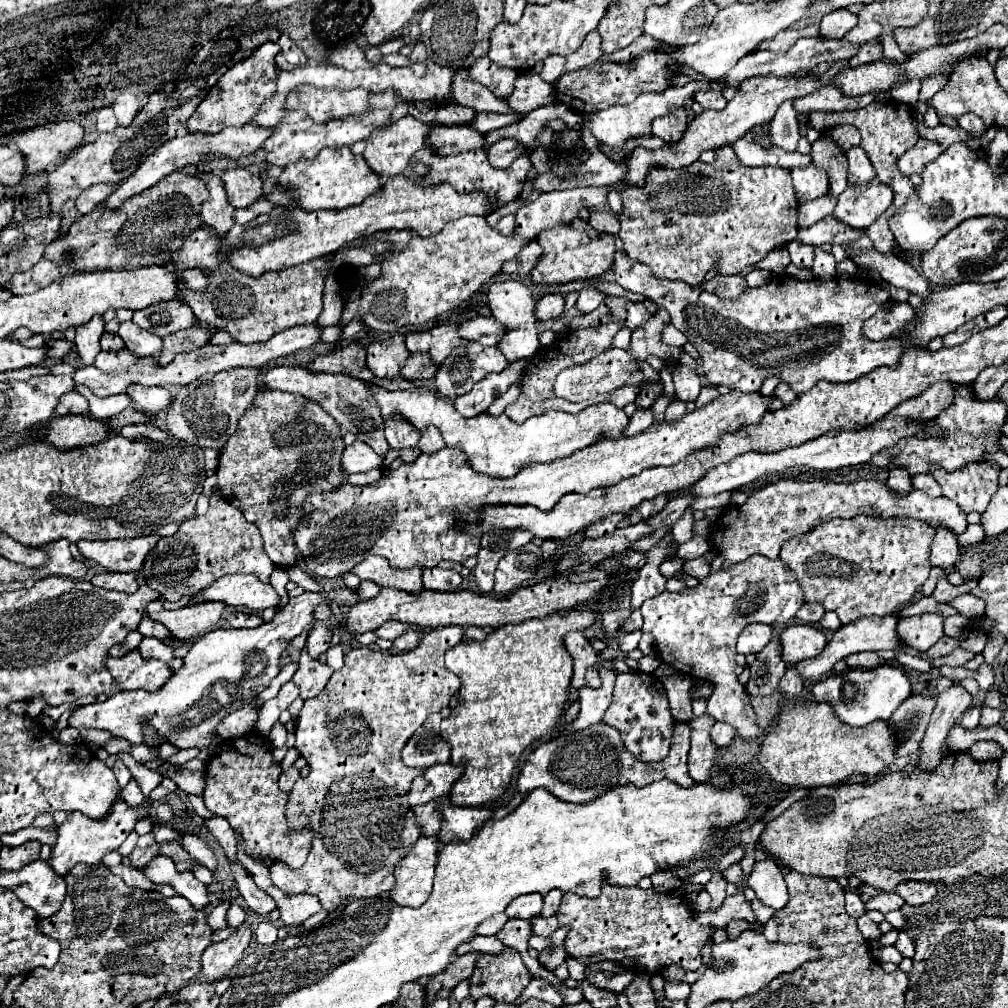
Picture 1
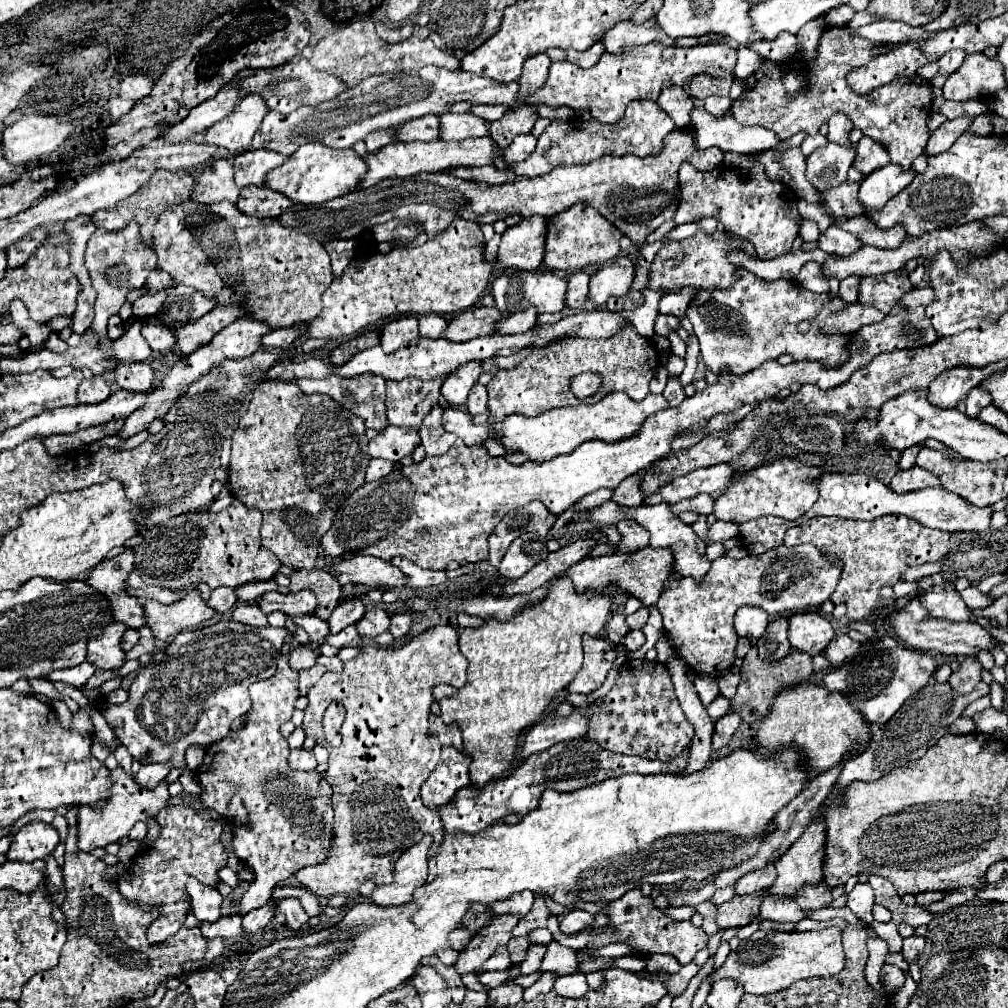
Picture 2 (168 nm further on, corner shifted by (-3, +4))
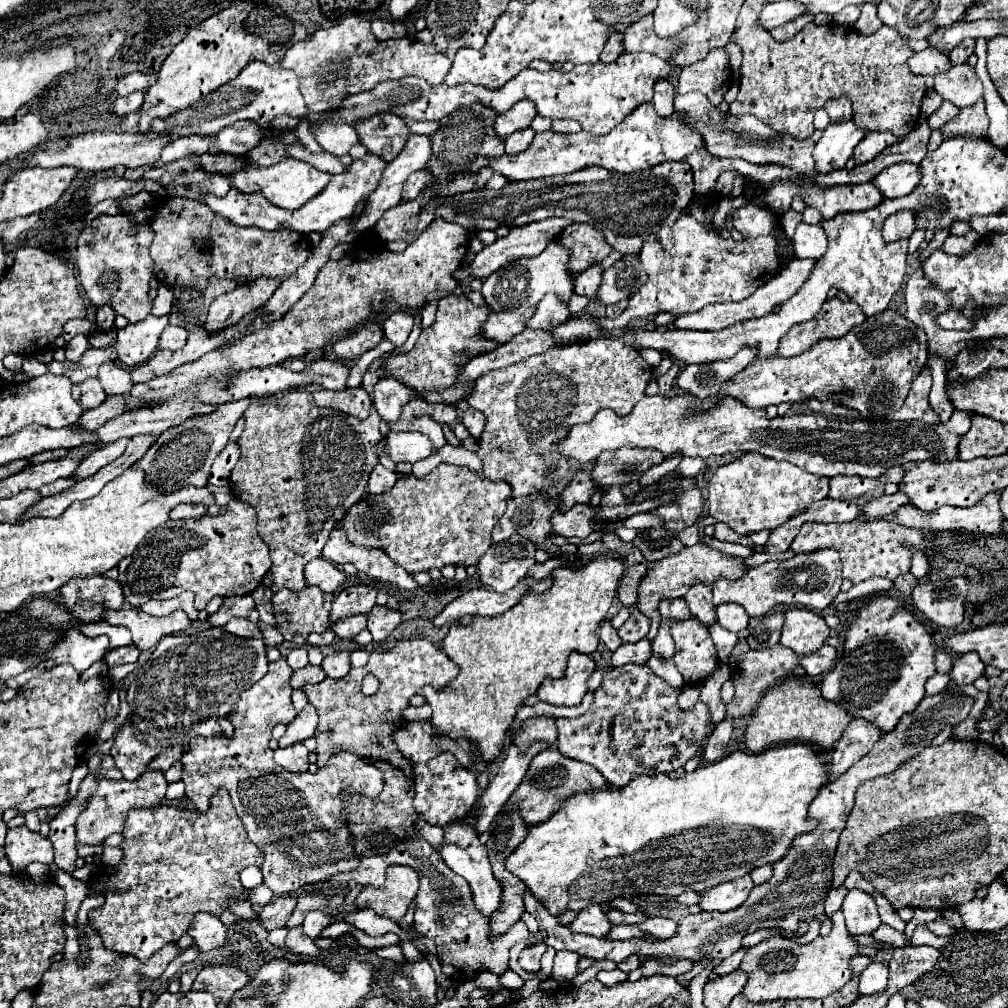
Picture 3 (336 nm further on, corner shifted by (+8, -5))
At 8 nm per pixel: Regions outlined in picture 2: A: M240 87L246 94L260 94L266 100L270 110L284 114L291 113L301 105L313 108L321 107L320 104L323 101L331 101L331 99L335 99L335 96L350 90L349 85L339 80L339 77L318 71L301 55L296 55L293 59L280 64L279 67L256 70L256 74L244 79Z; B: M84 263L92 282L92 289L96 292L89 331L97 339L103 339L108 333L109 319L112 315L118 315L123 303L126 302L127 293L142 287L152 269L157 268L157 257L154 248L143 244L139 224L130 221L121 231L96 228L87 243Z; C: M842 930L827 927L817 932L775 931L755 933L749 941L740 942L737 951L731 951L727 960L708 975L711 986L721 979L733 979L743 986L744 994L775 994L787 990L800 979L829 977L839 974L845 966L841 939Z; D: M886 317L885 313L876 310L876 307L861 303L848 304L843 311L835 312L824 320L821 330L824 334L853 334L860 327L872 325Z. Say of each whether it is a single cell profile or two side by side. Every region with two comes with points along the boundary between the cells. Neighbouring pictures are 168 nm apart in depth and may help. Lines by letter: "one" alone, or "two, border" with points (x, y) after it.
A: one
B: one
C: one
D: one

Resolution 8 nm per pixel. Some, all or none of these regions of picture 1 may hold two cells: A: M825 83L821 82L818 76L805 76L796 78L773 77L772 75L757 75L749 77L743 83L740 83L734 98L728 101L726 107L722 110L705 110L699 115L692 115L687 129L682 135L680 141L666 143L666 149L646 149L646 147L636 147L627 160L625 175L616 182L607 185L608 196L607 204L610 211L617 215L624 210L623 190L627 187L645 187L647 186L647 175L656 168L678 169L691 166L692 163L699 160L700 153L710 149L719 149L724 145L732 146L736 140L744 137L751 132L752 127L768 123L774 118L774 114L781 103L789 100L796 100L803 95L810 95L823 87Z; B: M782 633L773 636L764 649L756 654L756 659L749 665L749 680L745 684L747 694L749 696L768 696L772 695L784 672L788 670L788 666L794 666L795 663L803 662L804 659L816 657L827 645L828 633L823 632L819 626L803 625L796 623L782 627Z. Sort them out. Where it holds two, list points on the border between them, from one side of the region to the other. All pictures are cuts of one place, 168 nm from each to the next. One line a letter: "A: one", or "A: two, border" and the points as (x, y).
A: one
B: two, border (777, 634), (781, 642), (782, 659), (787, 666)

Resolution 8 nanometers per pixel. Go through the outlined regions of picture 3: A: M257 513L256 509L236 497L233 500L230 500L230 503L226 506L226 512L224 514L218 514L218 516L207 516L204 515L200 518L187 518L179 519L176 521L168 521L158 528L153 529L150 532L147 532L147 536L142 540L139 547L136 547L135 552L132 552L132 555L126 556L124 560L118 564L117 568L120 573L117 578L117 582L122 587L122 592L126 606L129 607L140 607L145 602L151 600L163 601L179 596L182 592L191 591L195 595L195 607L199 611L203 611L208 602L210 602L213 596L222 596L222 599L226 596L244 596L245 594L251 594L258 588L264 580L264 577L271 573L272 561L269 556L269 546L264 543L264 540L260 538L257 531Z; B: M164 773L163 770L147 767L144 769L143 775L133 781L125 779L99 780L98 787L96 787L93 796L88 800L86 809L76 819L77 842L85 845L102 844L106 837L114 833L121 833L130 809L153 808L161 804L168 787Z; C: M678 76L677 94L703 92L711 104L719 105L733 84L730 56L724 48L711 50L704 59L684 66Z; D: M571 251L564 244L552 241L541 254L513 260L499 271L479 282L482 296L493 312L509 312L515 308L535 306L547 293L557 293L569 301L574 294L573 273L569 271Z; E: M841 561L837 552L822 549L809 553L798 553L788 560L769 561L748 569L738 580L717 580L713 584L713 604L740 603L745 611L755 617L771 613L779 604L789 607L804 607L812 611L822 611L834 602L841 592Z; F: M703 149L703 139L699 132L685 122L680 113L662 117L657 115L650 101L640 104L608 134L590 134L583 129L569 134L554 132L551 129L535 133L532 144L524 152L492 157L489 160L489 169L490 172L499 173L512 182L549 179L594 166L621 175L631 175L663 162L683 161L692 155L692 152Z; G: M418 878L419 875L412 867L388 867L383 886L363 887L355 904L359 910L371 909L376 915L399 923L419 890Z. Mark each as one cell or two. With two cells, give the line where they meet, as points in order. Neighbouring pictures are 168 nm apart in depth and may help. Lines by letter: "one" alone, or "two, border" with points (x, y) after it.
A: one
B: one
C: one
D: one
E: one
F: one
G: one

